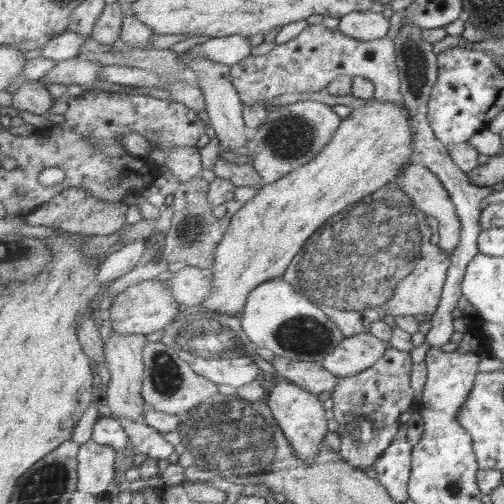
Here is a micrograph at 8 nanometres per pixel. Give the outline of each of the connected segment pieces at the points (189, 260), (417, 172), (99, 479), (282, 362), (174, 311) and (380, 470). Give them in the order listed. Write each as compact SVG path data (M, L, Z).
M197 176L187 184L180 184L172 187L174 199L172 200L173 217L171 219L171 229L160 241L165 244L163 256L169 263L183 262L191 266L198 266L203 269L212 269L215 266L215 252L219 244L223 241L225 233L230 227L233 215L243 208L244 202L231 200L227 203L227 212L220 218L213 214L213 205L209 200L210 183Z
M412 161L401 172L399 182L401 182L405 194L408 194L413 199L416 206L424 211L426 215L433 216L438 221L438 234L441 237L438 243L439 247L445 253L449 253L452 258L453 252L459 247L462 233L462 222L457 214L457 207L454 206L454 202L441 180L428 167Z
M90 438L80 446L78 454L78 490L89 494L108 494L117 487L115 474L117 450Z
M274 354L271 364L279 375L315 394L332 393L337 388L339 376L329 372L320 361L294 361Z
M146 280L135 283L122 293L119 293L112 301L105 314L111 320L113 331L119 334L142 334L147 336L151 332L165 330L175 316L179 314L179 304L176 296L168 287L166 281Z
M401 424L389 448L385 450L380 460L373 466L377 478L389 491L391 498L404 503L409 500L408 486L412 477L412 450L409 444L407 425Z

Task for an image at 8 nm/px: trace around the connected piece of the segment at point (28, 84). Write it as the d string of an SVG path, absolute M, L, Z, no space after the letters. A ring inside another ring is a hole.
M27 80L13 93L12 107L25 110L35 115L49 117L53 108L53 96L46 85Z

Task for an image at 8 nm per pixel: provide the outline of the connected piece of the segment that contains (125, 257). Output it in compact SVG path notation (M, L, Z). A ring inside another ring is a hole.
M135 242L135 244L121 247L118 251L106 256L97 273L97 280L101 284L110 280L115 281L131 272L139 264L141 256L145 254L145 248L144 242Z

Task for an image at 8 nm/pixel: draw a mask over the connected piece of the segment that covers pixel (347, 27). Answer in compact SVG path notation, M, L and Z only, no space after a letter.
M357 11L342 16L338 28L351 38L367 42L387 36L391 22L380 12Z

